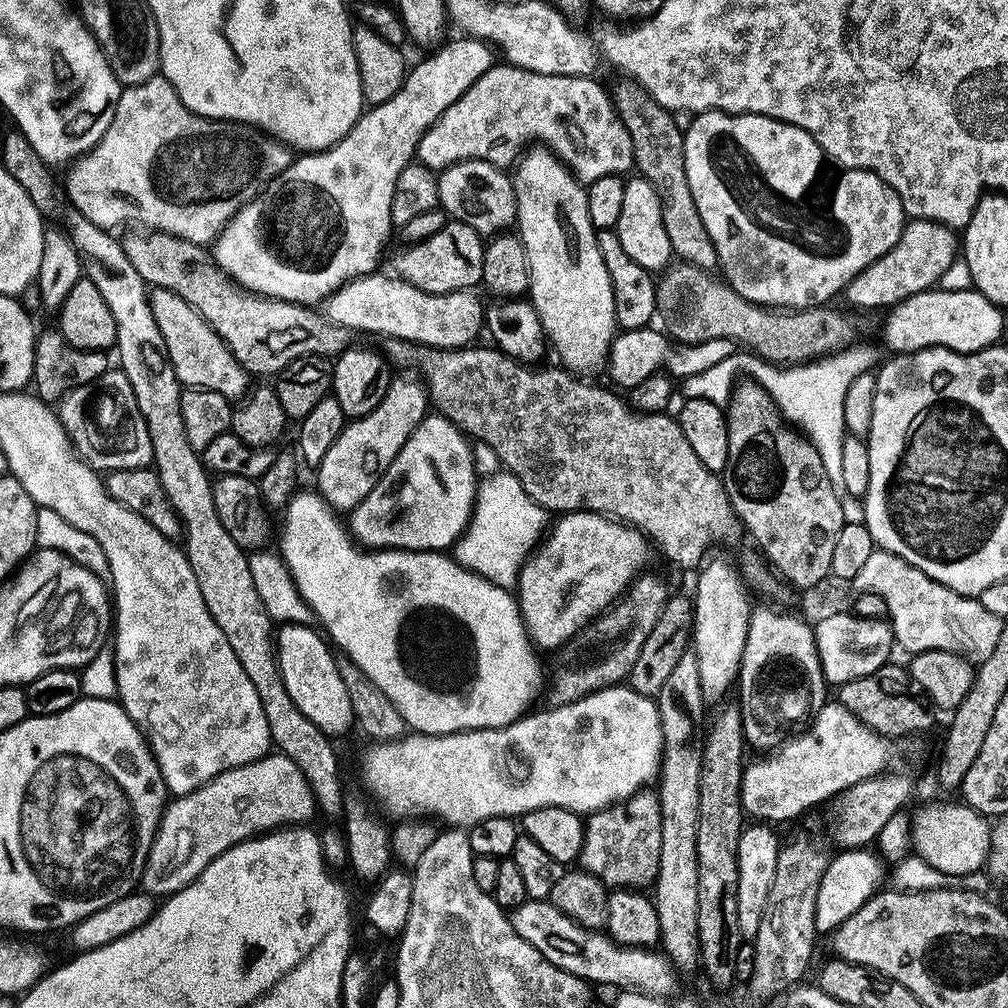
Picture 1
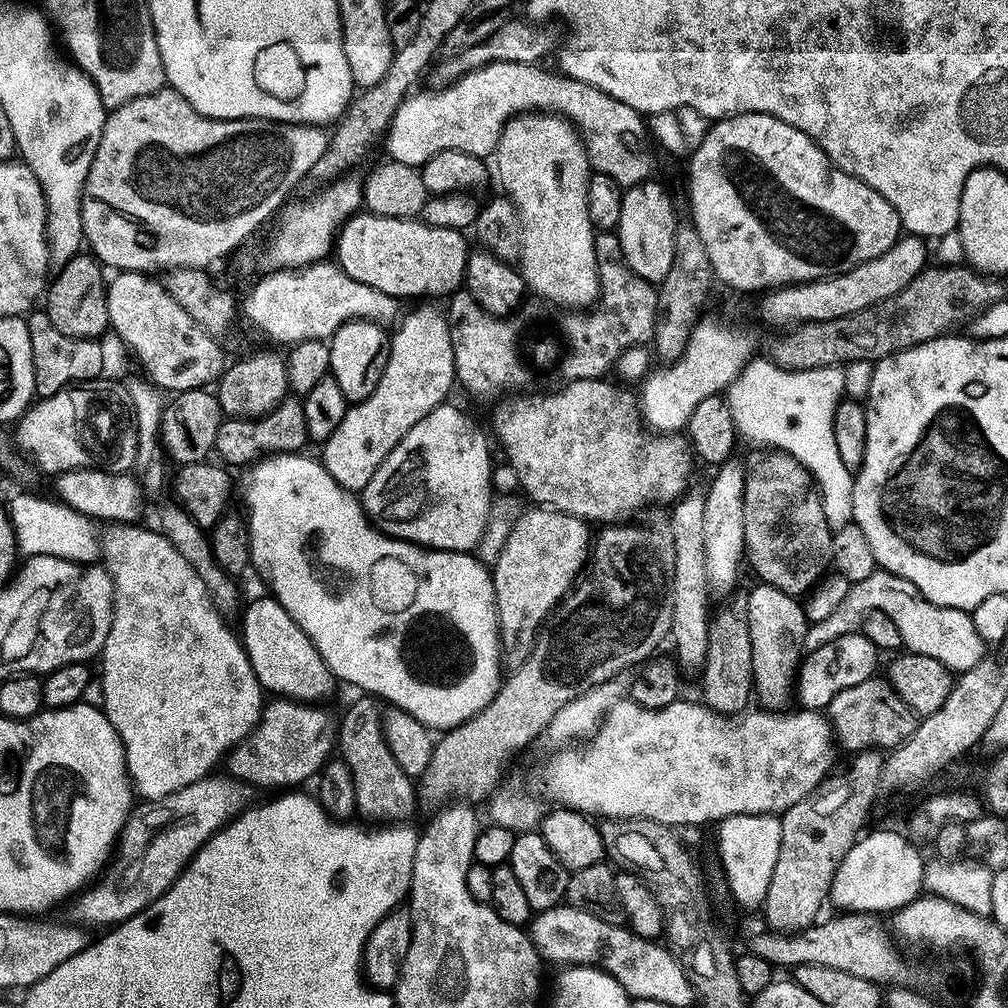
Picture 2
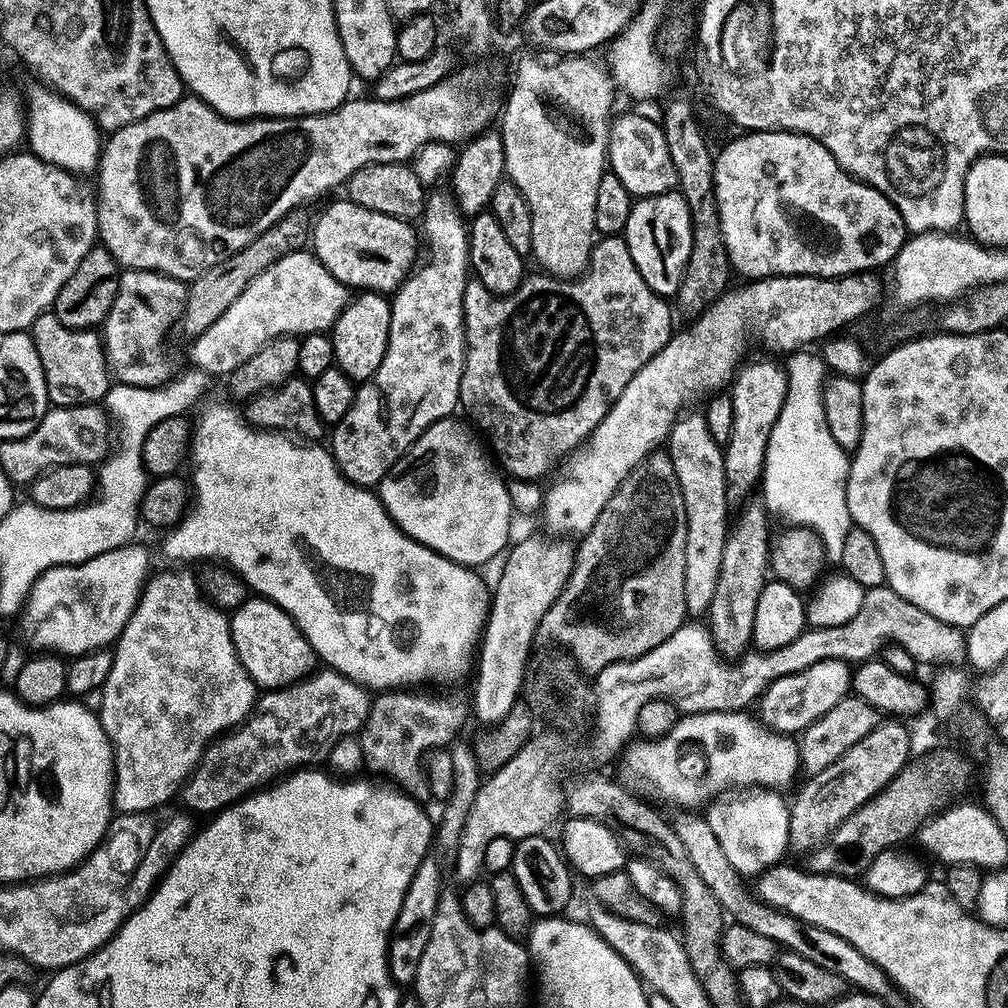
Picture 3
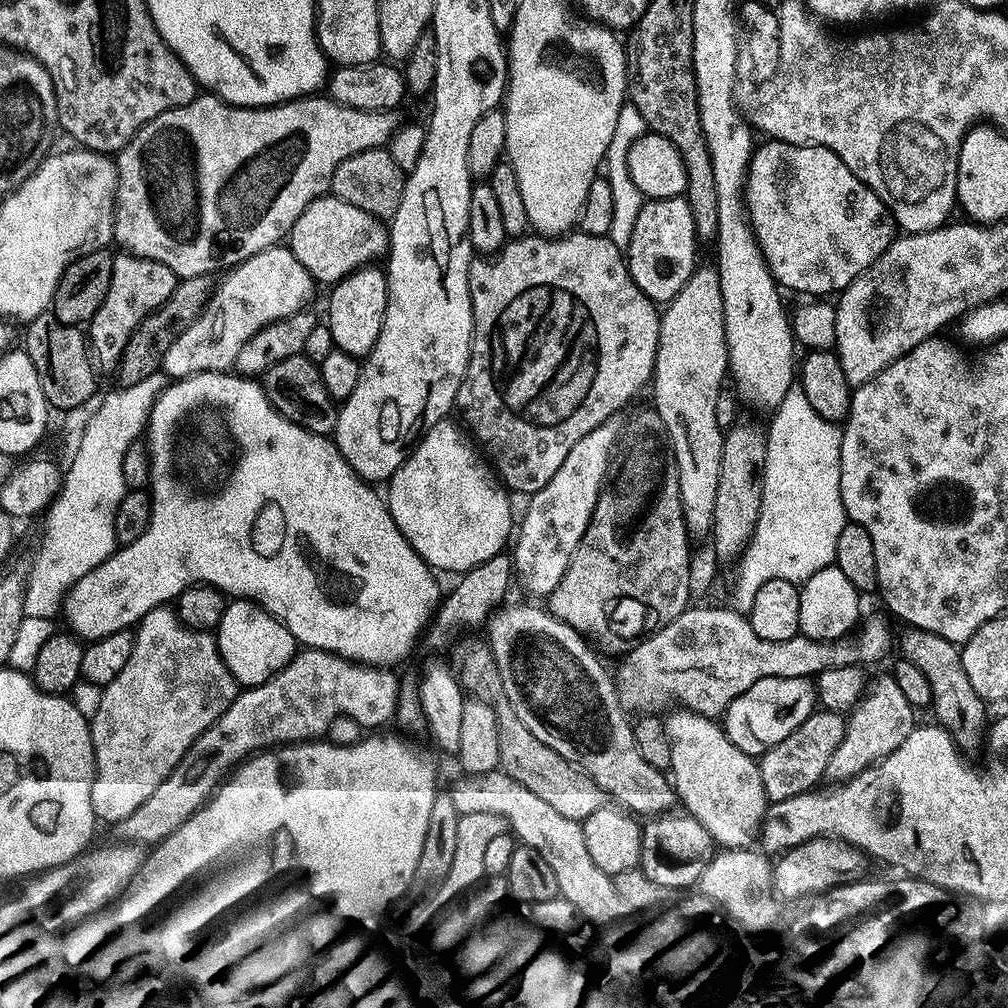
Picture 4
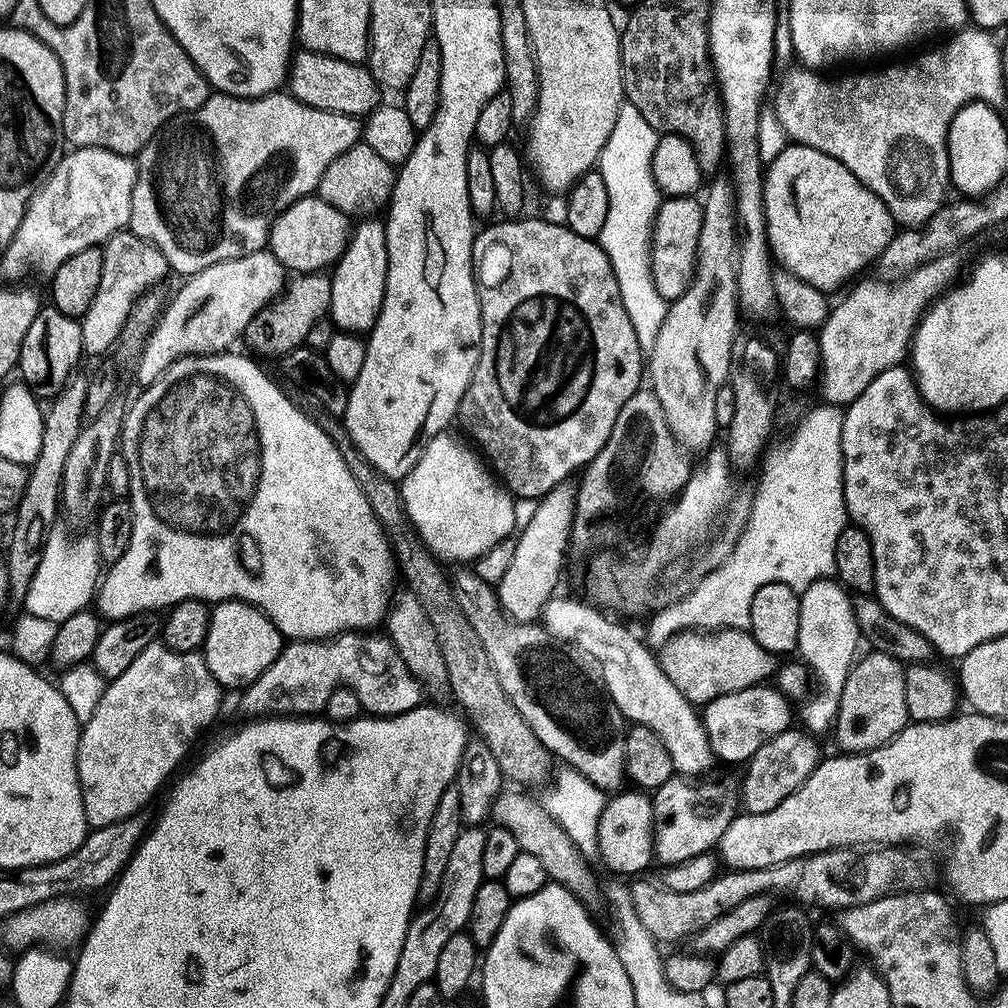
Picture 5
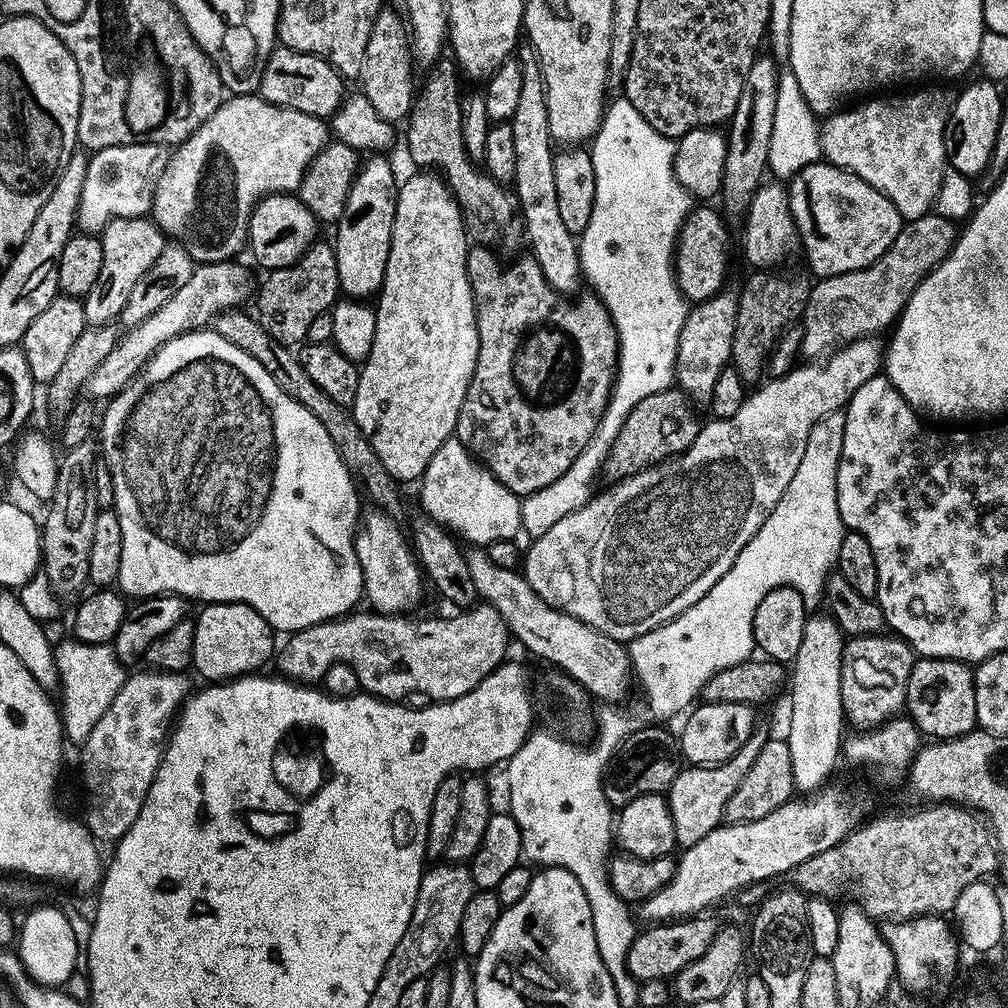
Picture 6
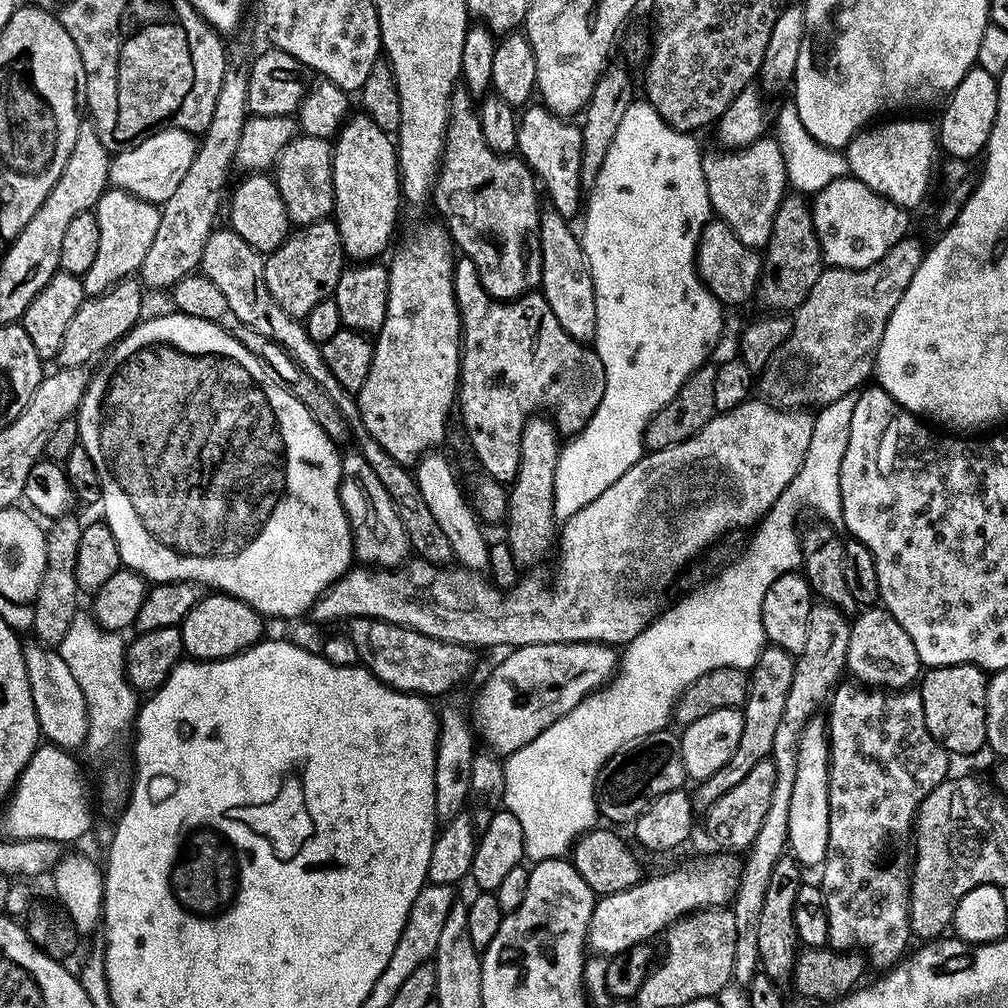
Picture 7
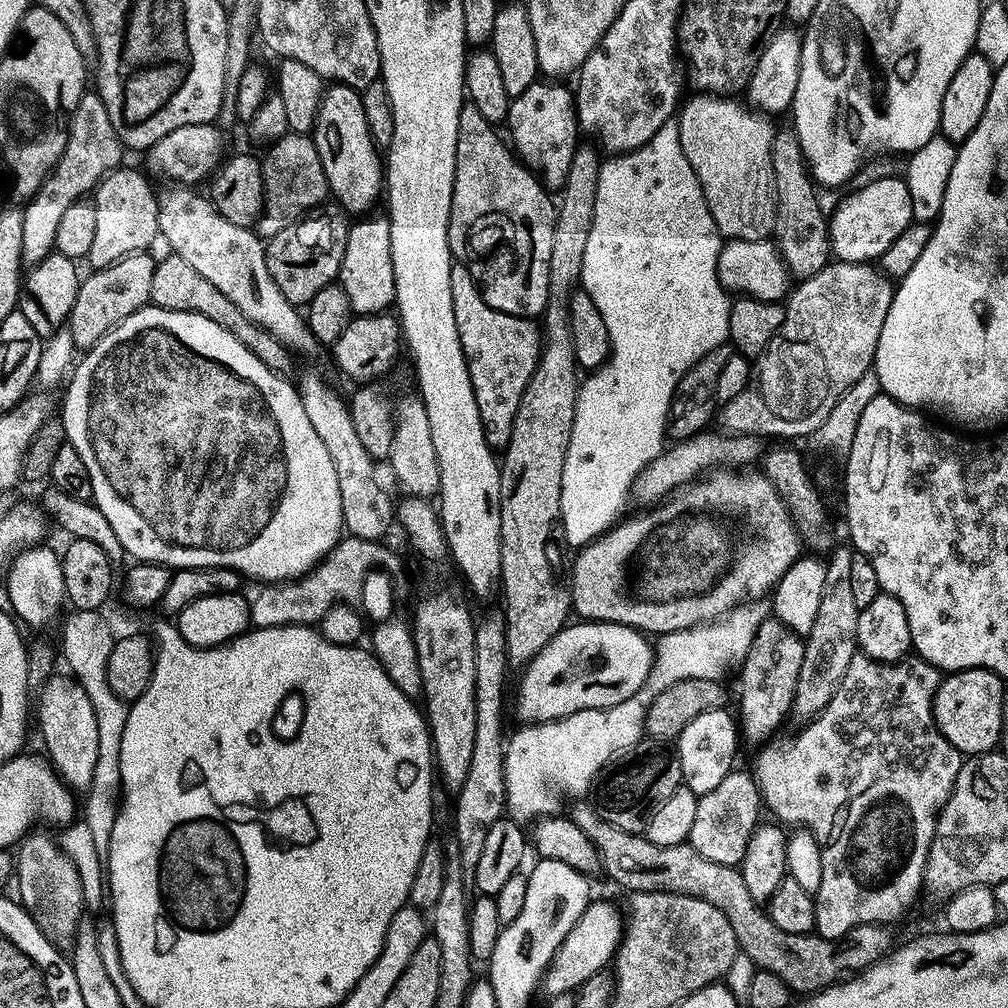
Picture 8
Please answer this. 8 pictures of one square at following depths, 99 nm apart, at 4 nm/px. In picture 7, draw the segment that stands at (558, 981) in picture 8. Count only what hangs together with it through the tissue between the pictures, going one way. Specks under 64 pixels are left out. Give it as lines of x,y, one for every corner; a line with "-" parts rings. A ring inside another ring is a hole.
732,852
714,854
704,865
698,864
690,869
676,868
658,877
648,876
622,892
600,896
595,901
588,927
589,947
595,953
613,956
653,939
652,936
658,936
673,921
690,912
727,905
735,896
742,862

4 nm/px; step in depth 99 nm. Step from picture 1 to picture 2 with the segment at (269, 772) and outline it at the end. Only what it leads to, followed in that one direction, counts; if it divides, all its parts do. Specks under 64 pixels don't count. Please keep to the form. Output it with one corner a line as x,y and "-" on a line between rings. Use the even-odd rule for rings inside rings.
209,774
205,776
204,779
194,782
190,786
186,786
174,794
166,794
161,800
141,803
141,808
140,805
133,807
132,815
129,816
127,822
124,824
124,831
120,833
120,838
118,841
118,853
120,852
120,857
118,857
116,861
114,861
115,859
111,861
110,867
99,877
98,883
95,886
89,887
87,890
79,893
79,895
77,895
75,899
67,905
67,908
69,907
67,919
71,921
72,924
81,926
91,926
90,924
108,924
104,926
115,926
122,924
125,920
130,919
131,916
136,916
140,912
143,912
144,909
149,908
150,905
155,902
155,900
158,899
164,891
166,891
166,889
171,888
172,883
180,877
180,873
183,872
184,867
188,864
188,861
195,856
196,851
200,849
200,847
202,847
202,845
206,843
215,832
220,831
225,824
229,824
230,821
236,819
236,817
239,816
245,808
249,807
249,785
242,784
239,780
233,780
224,774
221,774
221,776
216,775
217,774

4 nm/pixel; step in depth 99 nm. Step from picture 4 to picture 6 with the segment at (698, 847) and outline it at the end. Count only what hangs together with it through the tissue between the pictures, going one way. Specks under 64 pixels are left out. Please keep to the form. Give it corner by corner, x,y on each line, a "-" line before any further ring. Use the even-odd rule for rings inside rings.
763,726
752,729
750,738
730,758
726,758
721,764
694,764
681,767
680,773
674,778
674,782
667,790
670,814
674,818
674,834
677,845
681,849
694,846
696,842
710,834
716,827
725,823
724,811
726,802
730,802
730,794
738,790
742,778
746,778
750,766
754,766
754,758
762,750
762,746
770,738

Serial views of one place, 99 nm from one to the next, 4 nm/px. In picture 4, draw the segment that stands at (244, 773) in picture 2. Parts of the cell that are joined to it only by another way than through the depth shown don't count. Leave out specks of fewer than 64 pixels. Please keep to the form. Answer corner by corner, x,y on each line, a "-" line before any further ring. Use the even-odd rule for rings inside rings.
305,647
297,651
296,657
282,670
278,670
266,682
253,688
237,691
234,702
208,727
205,732
198,734
194,746
182,754
182,762
162,778
158,790
145,795
142,806
134,810
126,818
122,818
114,825
115,839
120,842
139,844
141,846
155,846
165,840
186,818
190,818
215,794
216,789
224,783
226,777
233,770
240,767
249,756
278,748
282,744
303,744
306,740
321,739
327,733
330,722
339,716
349,716
358,722
361,730
380,730
387,720
391,721
396,714
397,696
400,680
395,671
384,666
362,664
339,656
337,652
327,652
321,648

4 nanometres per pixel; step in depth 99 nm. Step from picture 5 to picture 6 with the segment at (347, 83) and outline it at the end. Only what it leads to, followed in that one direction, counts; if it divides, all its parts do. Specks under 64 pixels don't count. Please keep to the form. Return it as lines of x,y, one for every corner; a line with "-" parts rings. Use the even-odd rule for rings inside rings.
283,46
268,58
260,78
261,99
276,107
289,108
301,115
329,117
343,103
345,81
332,64
320,56
294,51
-
344,83
344,84
343,84

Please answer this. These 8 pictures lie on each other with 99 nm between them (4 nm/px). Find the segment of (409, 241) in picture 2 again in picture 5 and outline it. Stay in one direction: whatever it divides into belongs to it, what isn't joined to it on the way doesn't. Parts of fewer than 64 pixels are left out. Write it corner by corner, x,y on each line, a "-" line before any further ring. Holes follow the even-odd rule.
319,195
302,196
295,200
278,219
272,223
272,229
268,235
267,251
274,254
274,258
278,258
278,262
289,273
323,273
325,270
331,269
339,260
340,255
346,250
348,245
348,237
350,235
350,220
344,213
338,211
334,206
330,206
330,202
320,199

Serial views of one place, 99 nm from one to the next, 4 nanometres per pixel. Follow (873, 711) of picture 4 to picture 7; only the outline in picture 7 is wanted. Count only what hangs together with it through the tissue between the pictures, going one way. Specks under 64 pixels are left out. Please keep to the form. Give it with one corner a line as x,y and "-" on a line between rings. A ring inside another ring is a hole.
868,606
855,619
851,621
850,646
846,650
846,668
850,676
852,672
851,679
880,690
904,690
915,685
921,675
922,665
918,658
918,650
914,650
914,642
910,642
910,634
906,634
902,626
898,626
898,618
891,616
883,606

